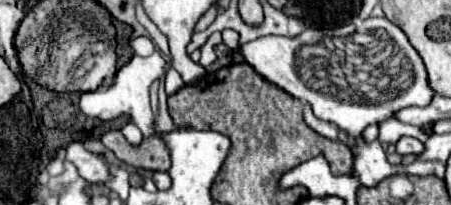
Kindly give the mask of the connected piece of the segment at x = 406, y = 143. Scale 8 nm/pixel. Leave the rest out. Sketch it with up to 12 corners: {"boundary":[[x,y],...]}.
{"boundary":[[404,136],[396,142],[398,154],[420,154],[424,144],[416,138]]}

